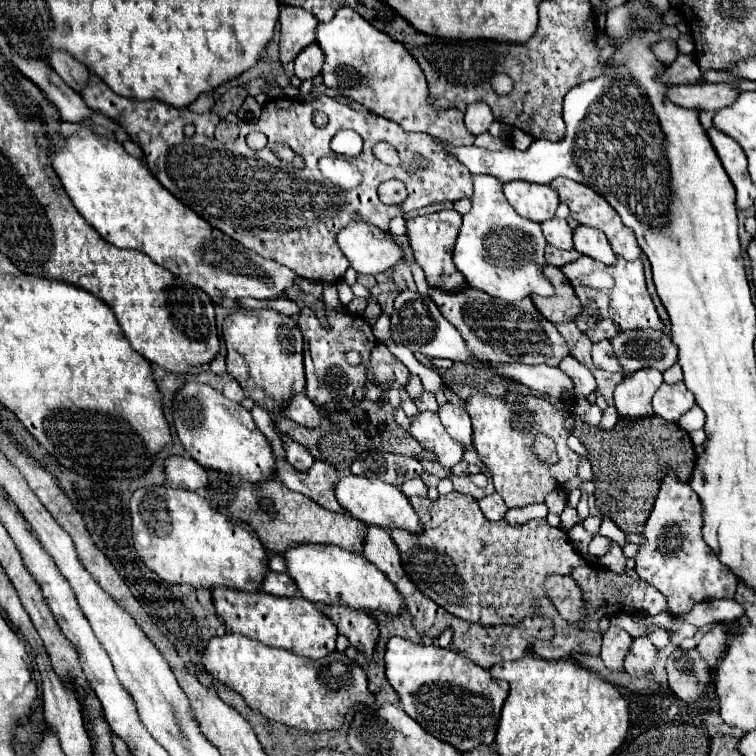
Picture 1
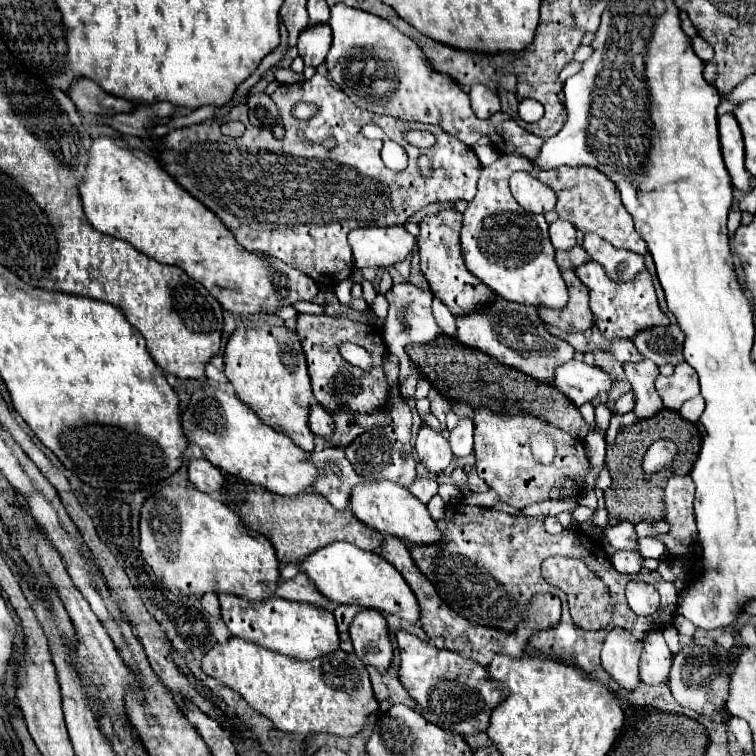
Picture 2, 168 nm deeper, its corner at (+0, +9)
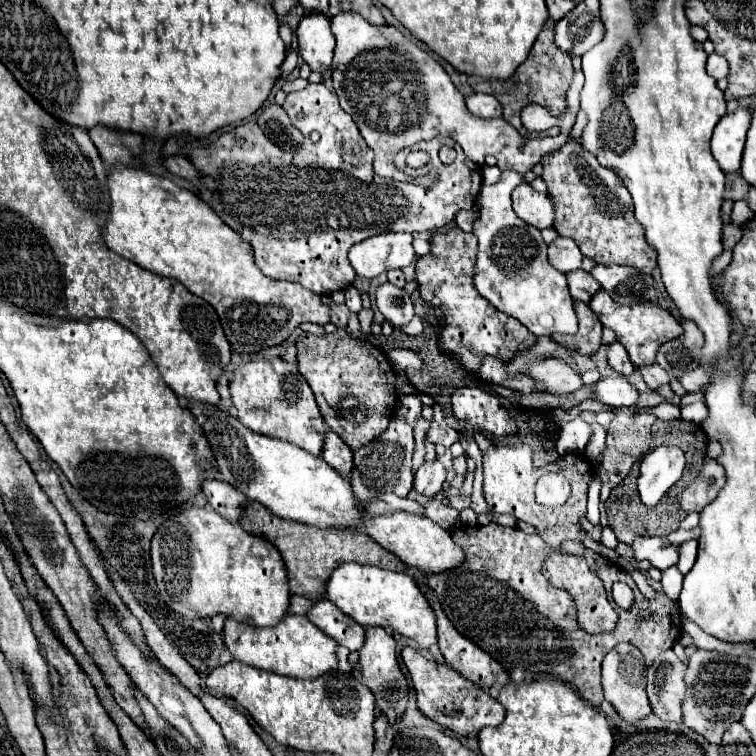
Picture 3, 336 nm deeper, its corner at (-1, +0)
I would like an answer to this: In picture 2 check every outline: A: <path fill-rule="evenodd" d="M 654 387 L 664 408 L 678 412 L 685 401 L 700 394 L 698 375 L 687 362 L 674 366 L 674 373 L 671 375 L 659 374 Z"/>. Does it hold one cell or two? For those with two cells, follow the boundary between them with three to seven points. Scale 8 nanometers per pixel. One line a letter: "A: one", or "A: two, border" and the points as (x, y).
A: one

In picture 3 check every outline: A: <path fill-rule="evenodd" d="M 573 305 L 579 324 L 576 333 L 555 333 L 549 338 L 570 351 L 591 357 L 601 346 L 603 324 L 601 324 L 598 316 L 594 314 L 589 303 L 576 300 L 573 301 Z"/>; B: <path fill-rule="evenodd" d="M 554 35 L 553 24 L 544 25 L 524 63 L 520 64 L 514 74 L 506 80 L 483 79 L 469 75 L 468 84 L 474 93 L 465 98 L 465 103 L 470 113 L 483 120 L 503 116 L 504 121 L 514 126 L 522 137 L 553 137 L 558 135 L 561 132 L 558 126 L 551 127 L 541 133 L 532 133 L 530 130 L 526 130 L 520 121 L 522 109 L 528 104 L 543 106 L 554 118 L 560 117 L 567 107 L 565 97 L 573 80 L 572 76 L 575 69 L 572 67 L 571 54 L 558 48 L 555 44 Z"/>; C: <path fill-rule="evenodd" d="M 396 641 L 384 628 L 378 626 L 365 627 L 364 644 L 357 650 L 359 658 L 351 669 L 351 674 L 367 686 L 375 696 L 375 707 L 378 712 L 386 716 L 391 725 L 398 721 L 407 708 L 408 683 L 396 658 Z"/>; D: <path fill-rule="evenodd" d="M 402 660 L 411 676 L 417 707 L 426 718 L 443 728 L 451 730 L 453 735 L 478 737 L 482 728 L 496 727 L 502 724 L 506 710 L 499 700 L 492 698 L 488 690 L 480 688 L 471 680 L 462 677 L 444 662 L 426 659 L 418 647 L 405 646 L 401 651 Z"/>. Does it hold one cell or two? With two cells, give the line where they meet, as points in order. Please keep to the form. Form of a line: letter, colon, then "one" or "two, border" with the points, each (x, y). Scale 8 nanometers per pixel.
A: one
B: two, border (474, 93), (489, 93), (502, 108), (502, 115)
C: one
D: one

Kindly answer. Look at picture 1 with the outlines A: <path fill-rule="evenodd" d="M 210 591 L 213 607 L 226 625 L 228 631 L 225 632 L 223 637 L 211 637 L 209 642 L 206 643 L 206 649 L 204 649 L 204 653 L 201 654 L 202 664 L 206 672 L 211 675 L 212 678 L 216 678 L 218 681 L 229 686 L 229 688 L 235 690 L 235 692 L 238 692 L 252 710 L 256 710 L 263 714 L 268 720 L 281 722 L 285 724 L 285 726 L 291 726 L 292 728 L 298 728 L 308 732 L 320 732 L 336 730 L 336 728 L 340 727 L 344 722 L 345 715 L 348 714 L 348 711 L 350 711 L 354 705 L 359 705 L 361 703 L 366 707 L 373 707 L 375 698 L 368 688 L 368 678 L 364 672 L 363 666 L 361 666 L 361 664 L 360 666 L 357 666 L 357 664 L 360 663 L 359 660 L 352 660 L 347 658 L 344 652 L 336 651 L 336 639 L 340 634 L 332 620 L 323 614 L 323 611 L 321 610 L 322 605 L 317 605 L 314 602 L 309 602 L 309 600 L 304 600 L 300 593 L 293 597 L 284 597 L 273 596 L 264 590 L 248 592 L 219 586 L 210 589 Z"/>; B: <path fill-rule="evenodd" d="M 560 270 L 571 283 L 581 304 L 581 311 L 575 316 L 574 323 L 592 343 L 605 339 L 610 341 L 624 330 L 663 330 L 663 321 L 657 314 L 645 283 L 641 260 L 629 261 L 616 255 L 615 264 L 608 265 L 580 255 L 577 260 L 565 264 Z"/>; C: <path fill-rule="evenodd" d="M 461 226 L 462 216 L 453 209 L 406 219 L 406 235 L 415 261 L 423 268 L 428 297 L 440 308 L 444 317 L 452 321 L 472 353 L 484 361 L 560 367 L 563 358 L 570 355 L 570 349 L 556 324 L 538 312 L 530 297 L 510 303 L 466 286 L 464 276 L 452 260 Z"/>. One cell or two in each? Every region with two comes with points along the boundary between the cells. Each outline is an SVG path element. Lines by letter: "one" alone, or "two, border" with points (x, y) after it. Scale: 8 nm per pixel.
A: two, border (228, 631), (238, 631), (266, 645), (289, 649), (313, 659), (335, 651)
B: one
C: two, border (428, 285), (432, 284), (450, 290), (465, 286)

